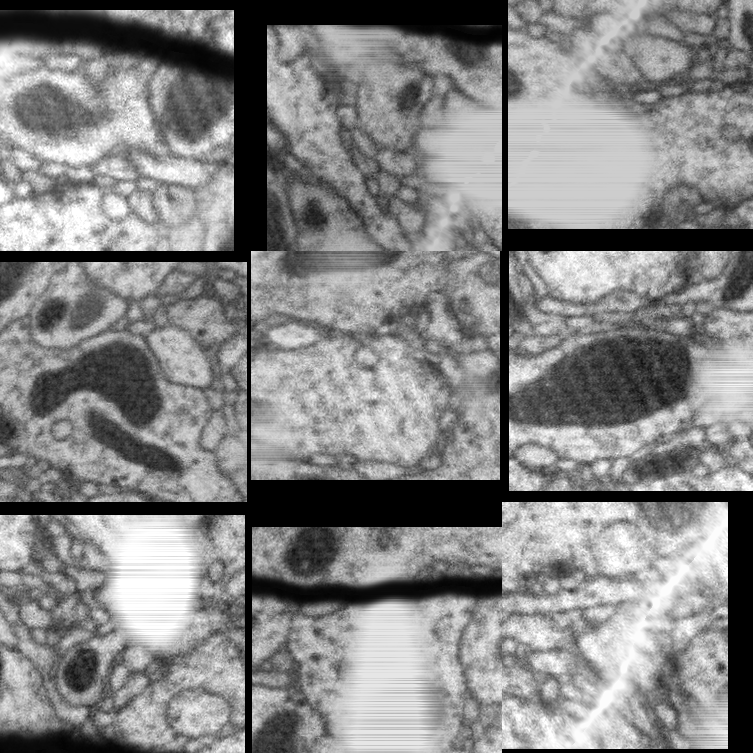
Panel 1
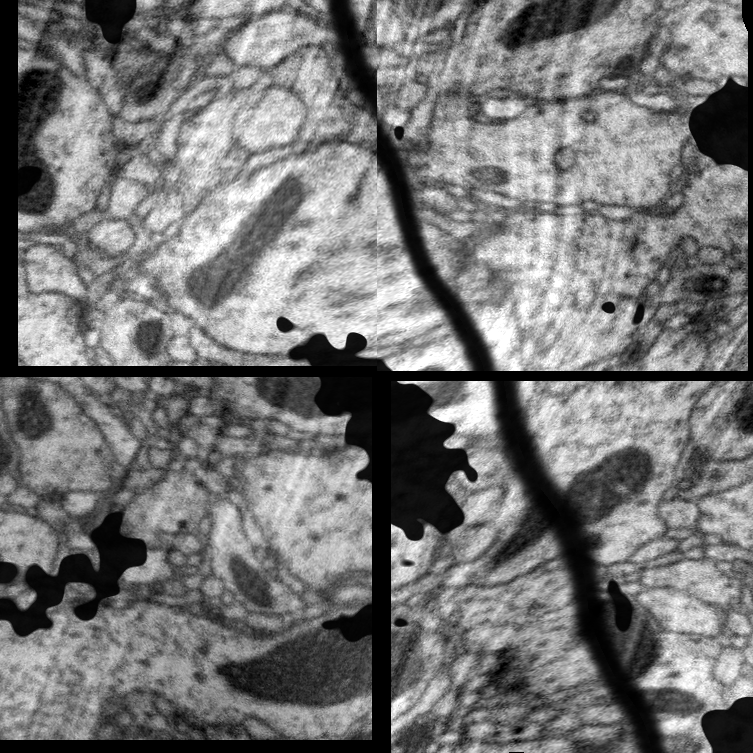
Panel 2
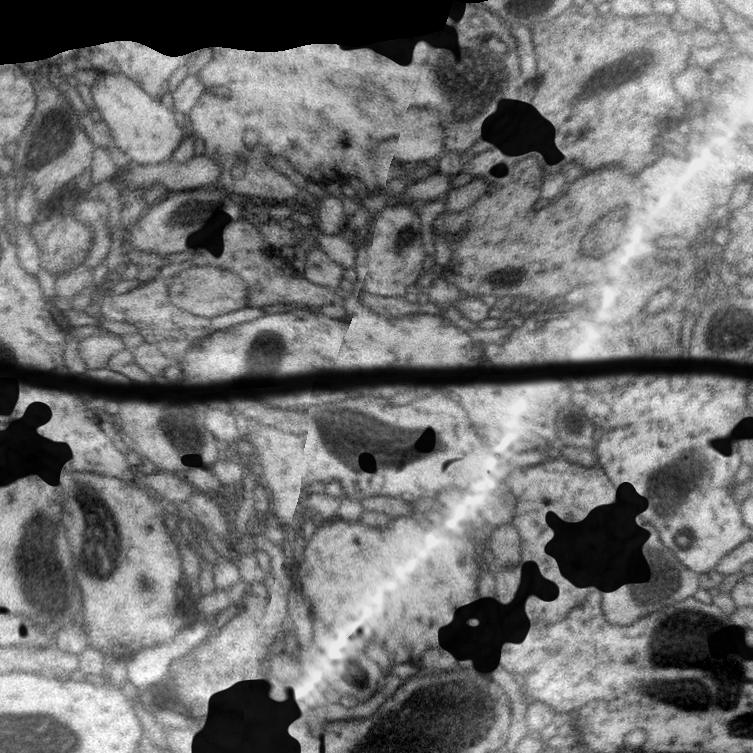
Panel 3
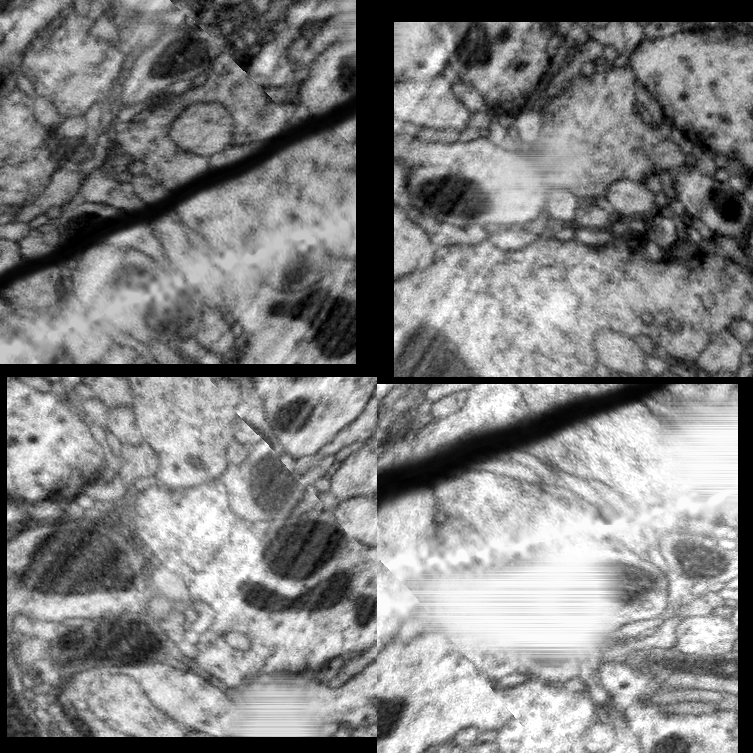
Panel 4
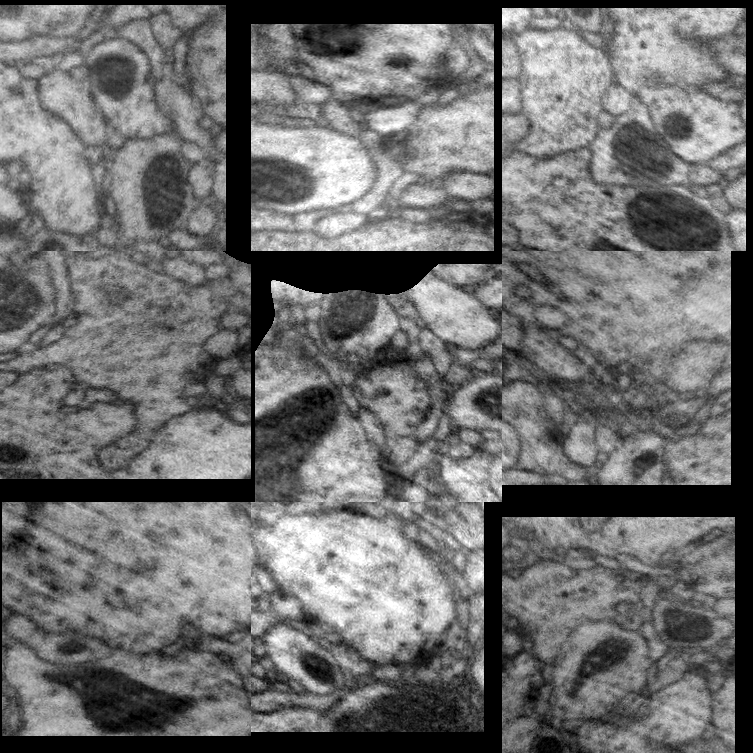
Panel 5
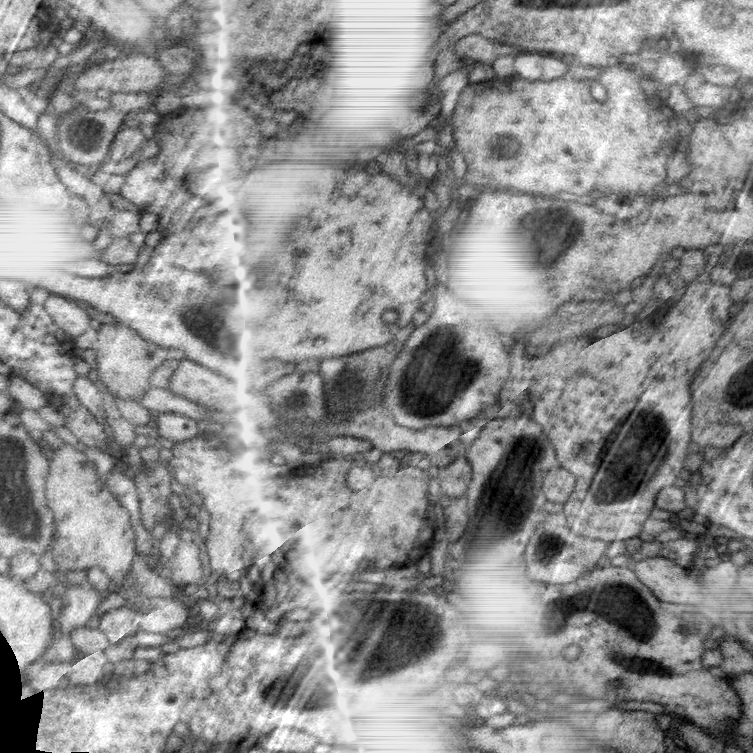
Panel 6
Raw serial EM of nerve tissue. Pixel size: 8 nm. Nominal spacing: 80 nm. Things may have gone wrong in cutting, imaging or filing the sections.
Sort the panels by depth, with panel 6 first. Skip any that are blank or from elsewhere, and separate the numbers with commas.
6, 1, 2, 3, 5, 4

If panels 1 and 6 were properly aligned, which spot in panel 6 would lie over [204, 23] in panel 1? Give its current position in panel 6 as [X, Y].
[458, 208]

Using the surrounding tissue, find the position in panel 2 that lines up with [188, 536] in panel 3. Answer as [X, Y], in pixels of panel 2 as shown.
[118, 422]

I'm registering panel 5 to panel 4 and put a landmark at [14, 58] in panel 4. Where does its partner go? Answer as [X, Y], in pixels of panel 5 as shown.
[342, 386]

